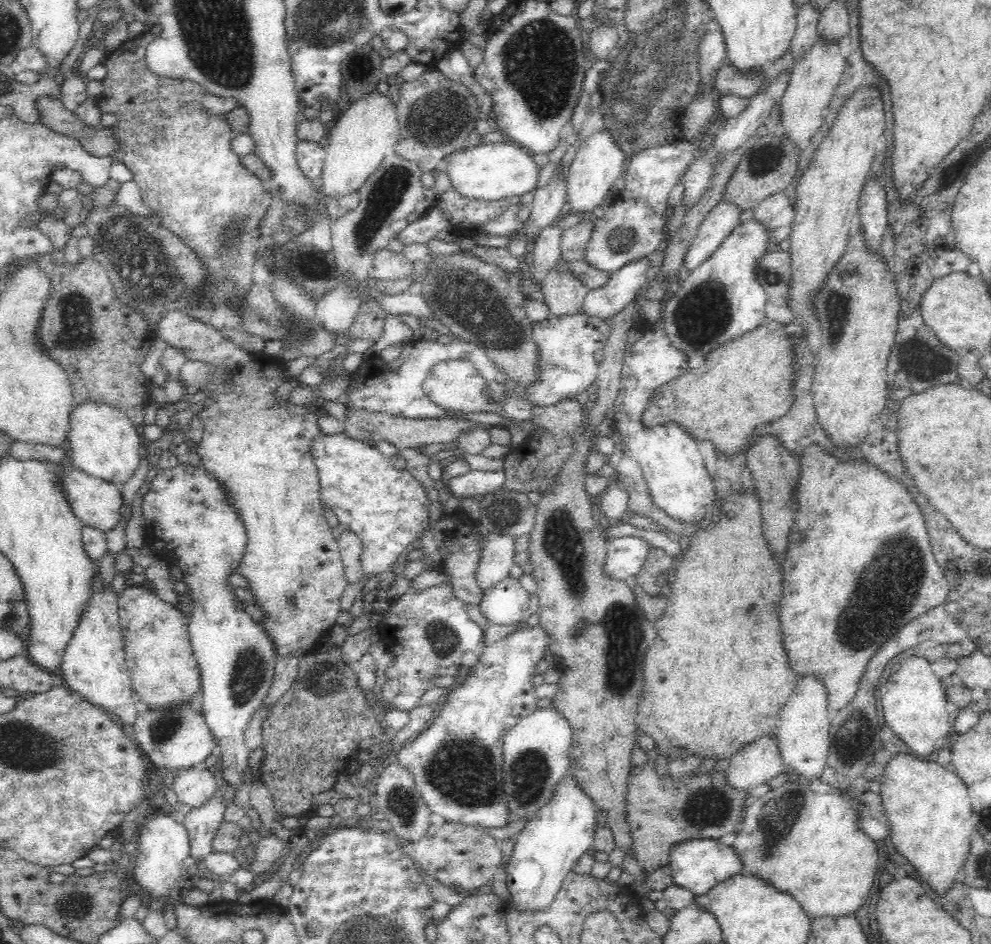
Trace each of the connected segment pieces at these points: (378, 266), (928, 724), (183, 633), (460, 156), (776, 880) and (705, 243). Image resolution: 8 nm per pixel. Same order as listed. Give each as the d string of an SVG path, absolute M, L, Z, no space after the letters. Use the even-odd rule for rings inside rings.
M380 248L371 254L371 268L367 275L376 279L397 279L413 273L412 262L401 252L393 253L388 248Z
M908 656L892 670L881 687L881 700L885 724L902 737L904 744L918 757L933 757L939 744L953 736L951 715L946 711L946 683L932 670L930 662L922 656Z
M128 585L118 596L125 663L131 690L150 708L170 708L182 700L200 699L201 670L188 633L190 618L150 588Z
M501 140L492 144L477 144L471 148L458 150L446 158L442 170L460 193L482 200L508 199L522 196L538 186L540 164L534 162L533 154L511 140Z
M802 780L772 788L745 809L743 822L736 832L732 848L741 856L741 872L760 875L779 889L788 891L808 911L810 920L815 916L856 913L870 897L880 865L876 841L862 829L860 820L864 808L867 805L852 792L831 789L817 794Z
M724 198L710 209L686 253L683 261L686 270L692 270L706 260L728 233L739 226L741 211L736 203Z

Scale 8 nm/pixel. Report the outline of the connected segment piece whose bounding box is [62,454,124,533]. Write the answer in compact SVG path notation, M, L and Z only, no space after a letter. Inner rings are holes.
M68 454L65 457L66 464L69 464L68 474L62 478L65 484L65 491L68 493L70 505L74 513L82 521L83 526L98 528L98 530L108 533L116 524L122 520L122 506L124 506L124 496L122 496L121 486L112 484L101 478L88 476L72 463L72 457Z

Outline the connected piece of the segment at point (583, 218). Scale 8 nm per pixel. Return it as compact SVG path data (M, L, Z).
M580 214L579 216L580 222L578 224L563 230L561 258L566 261L584 259L586 248L590 243L595 228L595 216L592 214Z

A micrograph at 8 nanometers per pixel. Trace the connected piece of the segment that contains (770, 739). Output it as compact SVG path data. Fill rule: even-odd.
M763 734L744 743L729 756L728 780L734 787L754 789L786 771L788 766L774 734Z

